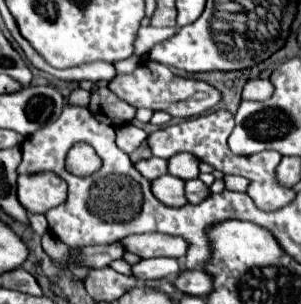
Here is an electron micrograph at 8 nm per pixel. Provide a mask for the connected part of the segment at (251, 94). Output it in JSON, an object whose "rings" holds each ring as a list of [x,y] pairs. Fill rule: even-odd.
{"rings":[[[253,79],[253,81],[247,81],[247,85],[243,87],[243,99],[263,101],[263,99],[269,99],[271,93],[273,93],[273,85],[269,79]]]}

